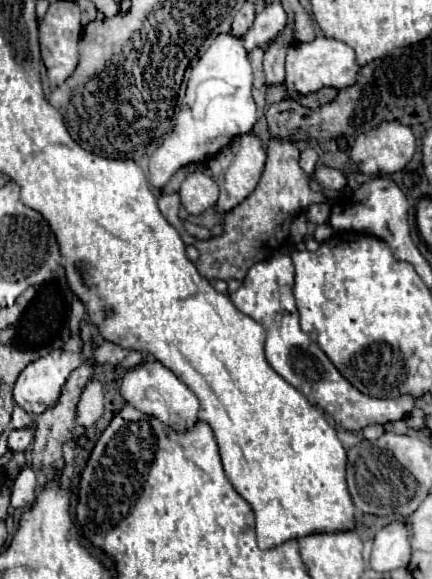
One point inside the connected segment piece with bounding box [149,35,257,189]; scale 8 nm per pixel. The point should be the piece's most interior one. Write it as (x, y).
(218, 106)

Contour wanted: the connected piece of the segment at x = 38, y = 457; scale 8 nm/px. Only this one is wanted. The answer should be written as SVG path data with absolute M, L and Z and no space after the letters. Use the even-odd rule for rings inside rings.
M85 361L79 369L75 369L71 373L71 377L67 379L65 383L65 389L57 401L55 407L47 409L45 413L41 413L37 417L37 435L35 435L35 445L33 445L33 467L35 469L45 469L45 467L53 467L57 473L63 469L63 443L73 437L73 435L81 435L85 429L75 429L75 407L77 407L77 401L79 401L79 395L85 387L85 383L89 381L91 377L91 369L93 365L89 361Z

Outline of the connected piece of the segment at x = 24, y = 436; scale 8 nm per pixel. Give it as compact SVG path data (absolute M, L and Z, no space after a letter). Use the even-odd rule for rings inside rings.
M17 429L17 431L9 433L7 447L11 451L25 451L29 447L29 441L31 441L31 433L27 429Z

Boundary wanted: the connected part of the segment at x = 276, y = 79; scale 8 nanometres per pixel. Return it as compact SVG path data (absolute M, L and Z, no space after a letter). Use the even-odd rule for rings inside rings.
M289 19L285 31L265 51L263 67L265 67L269 87L271 85L283 85L283 79L285 79L285 51L291 43L293 43L293 33L291 33L291 19Z

